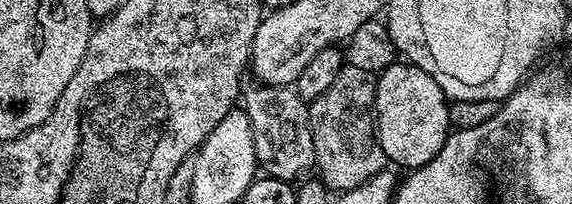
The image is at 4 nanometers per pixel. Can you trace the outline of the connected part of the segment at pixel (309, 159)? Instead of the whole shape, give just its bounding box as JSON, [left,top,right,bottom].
[244,83,315,181]

